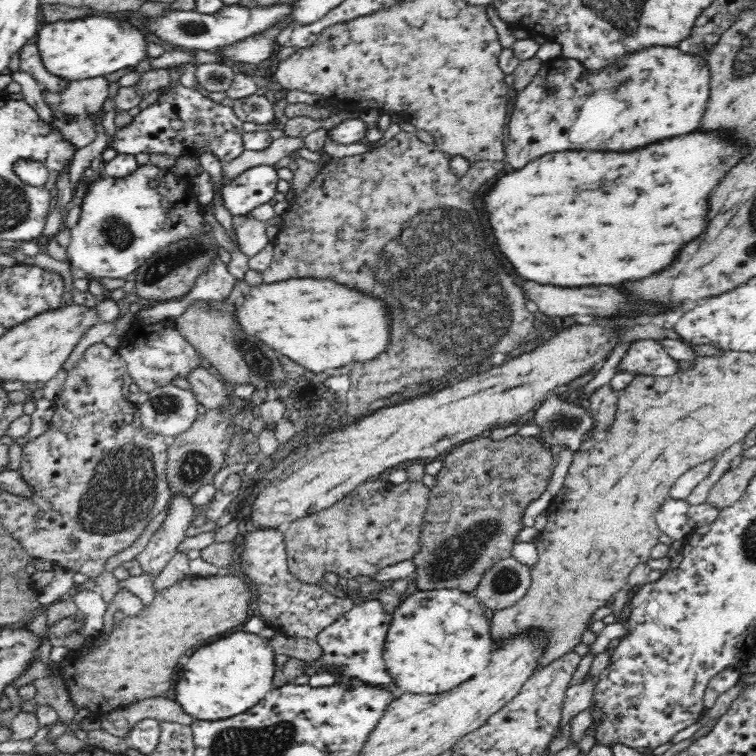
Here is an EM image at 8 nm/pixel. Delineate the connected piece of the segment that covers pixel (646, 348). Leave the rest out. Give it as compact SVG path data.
M639 339L632 342L632 346L628 348L626 357L622 358L621 364L619 365L619 370L616 372L616 374L622 374L622 372L632 372L637 376L650 375L664 377L677 374L682 367L683 363L676 361L674 358L671 358L659 341L654 339Z

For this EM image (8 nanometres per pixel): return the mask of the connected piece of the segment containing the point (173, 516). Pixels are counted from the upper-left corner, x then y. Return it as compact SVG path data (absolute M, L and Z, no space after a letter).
M171 494L170 510L158 530L152 535L145 549L137 555L143 572L155 578L178 551L176 547L186 536L185 530L193 520L196 508L183 494Z

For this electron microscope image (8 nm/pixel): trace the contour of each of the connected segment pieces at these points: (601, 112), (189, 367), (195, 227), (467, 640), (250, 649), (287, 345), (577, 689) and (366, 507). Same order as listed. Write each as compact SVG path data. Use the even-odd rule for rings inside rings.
M650 46L634 54L620 56L612 66L589 74L579 60L562 56L542 61L532 82L512 95L506 162L510 168L522 168L546 152L562 150L636 150L656 140L690 134L699 128L709 99L709 68L705 57L686 54L678 47Z
M136 319L127 337L117 346L116 352L126 363L128 374L138 385L140 392L149 393L171 384L174 378L186 378L192 370L203 367L209 369L199 350L168 320L148 325Z
M150 163L138 166L130 176L124 178L94 177L86 182L82 196L80 219L71 229L72 237L67 248L67 259L71 266L84 270L86 274L98 280L126 278L128 274L140 268L152 254L170 246L170 243L200 236L206 230L202 207L195 199L189 178L176 176L171 169L162 170Z
M458 588L418 590L403 598L400 606L392 613L383 652L385 665L396 691L421 695L440 694L484 672L494 650L494 640L488 618L478 602L474 594Z
M234 632L202 646L190 656L176 682L176 702L192 719L197 720L224 720L246 712L273 689L274 656L269 641L250 632Z
M315 278L289 279L276 284L265 284L253 287L242 306L236 307L238 320L242 328L264 340L270 348L286 354L288 358L300 362L308 369L309 375L320 373L330 368L341 369L352 362L374 360L378 354L388 350L390 342L390 308L384 300L372 298L364 292L348 288L344 284L336 284L334 280L318 280Z
M588 672L583 682L567 688L563 700L560 727L556 737L561 735L564 726L571 719L590 707L593 700L593 690L595 689L594 683L593 675Z
M379 477L364 481L331 508L287 523L282 528L288 570L300 582L317 585L324 580L326 572L334 572L347 579L372 577L382 568L412 559L420 550L420 532L430 496L430 488L422 481L405 481L398 485Z

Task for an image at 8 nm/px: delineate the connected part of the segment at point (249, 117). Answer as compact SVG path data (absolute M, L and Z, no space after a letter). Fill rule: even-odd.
M268 95L246 96L238 98L232 104L232 110L242 122L254 122L254 124L272 124L276 121L274 107Z

